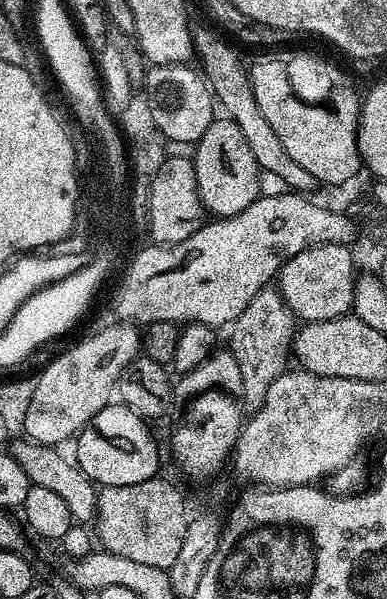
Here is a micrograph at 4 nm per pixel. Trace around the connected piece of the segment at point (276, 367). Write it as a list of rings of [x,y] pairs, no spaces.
[[[265,287],[246,303],[246,311],[232,322],[232,345],[230,352],[238,359],[238,371],[242,371],[242,401],[249,410],[259,409],[270,391],[270,383],[278,379],[289,368],[290,348],[298,328],[297,318],[292,316],[290,307],[284,302],[279,288]]]

